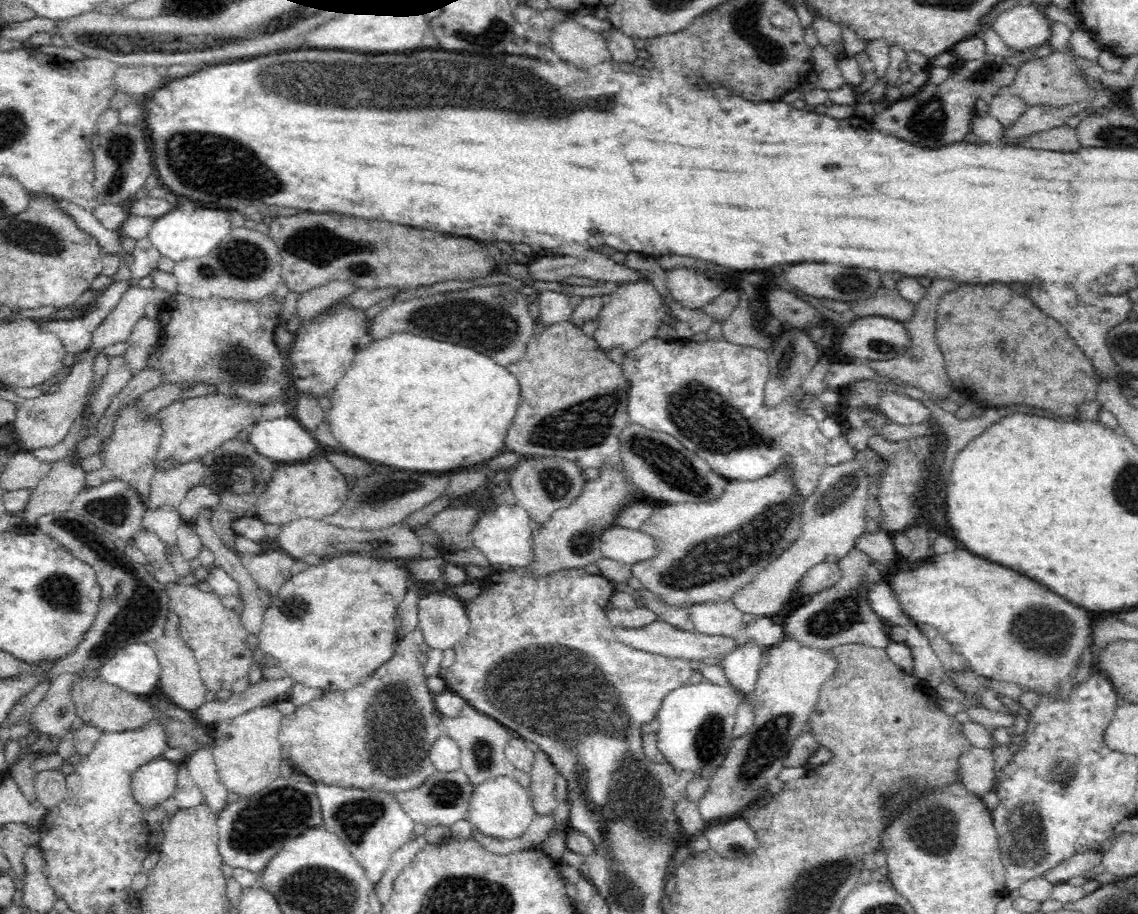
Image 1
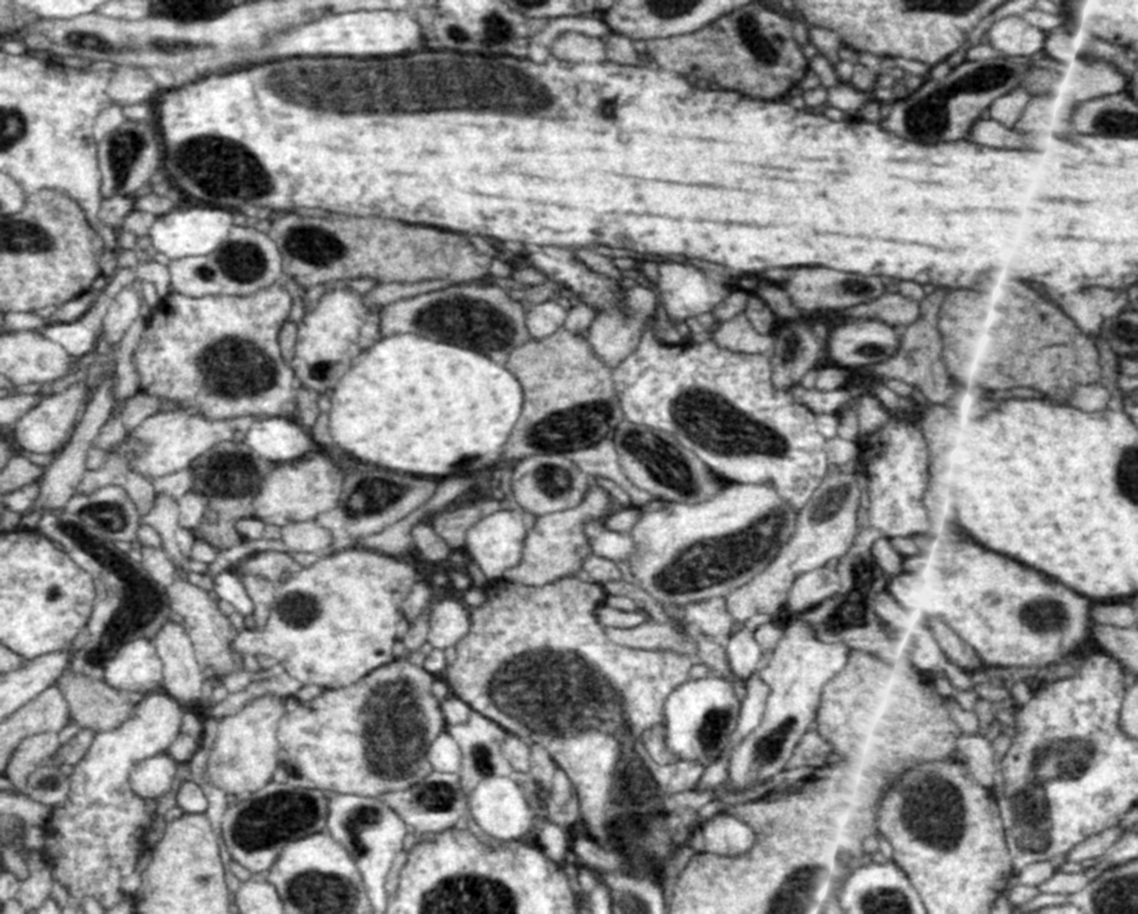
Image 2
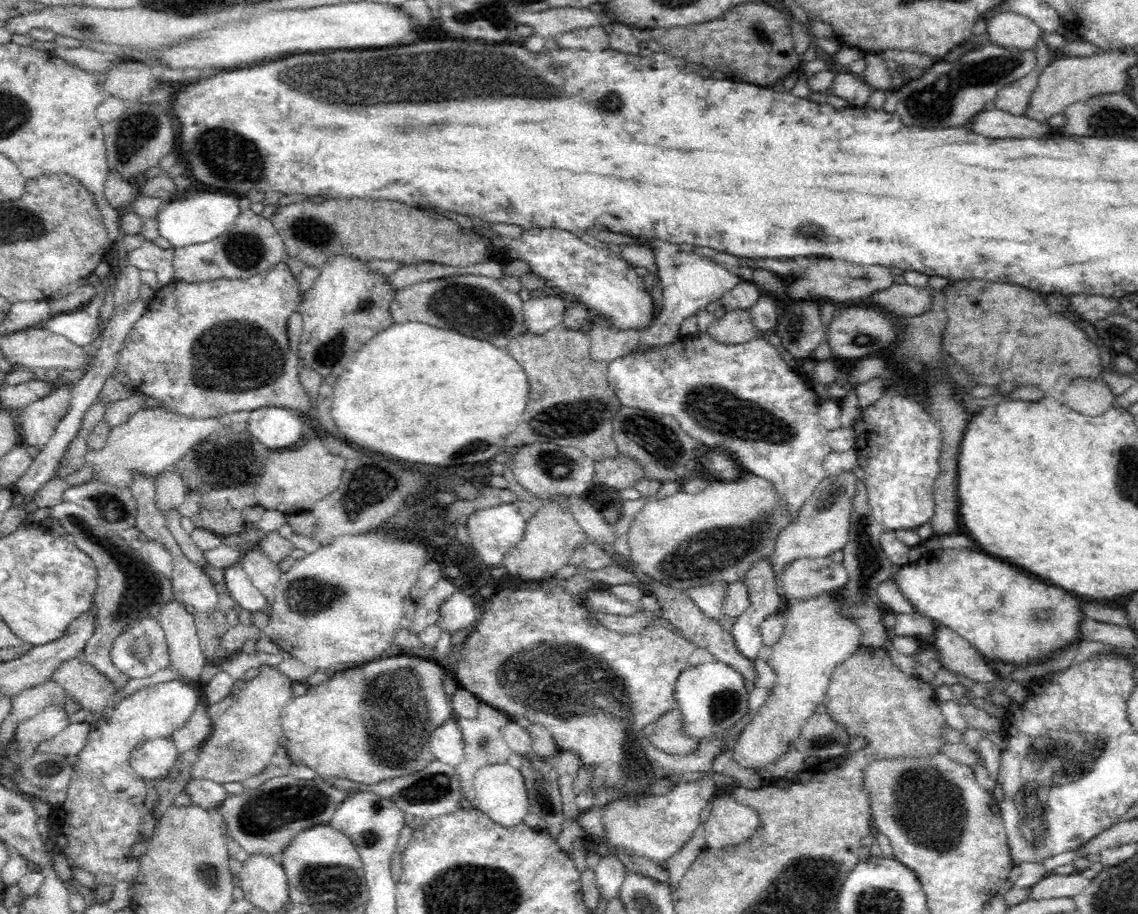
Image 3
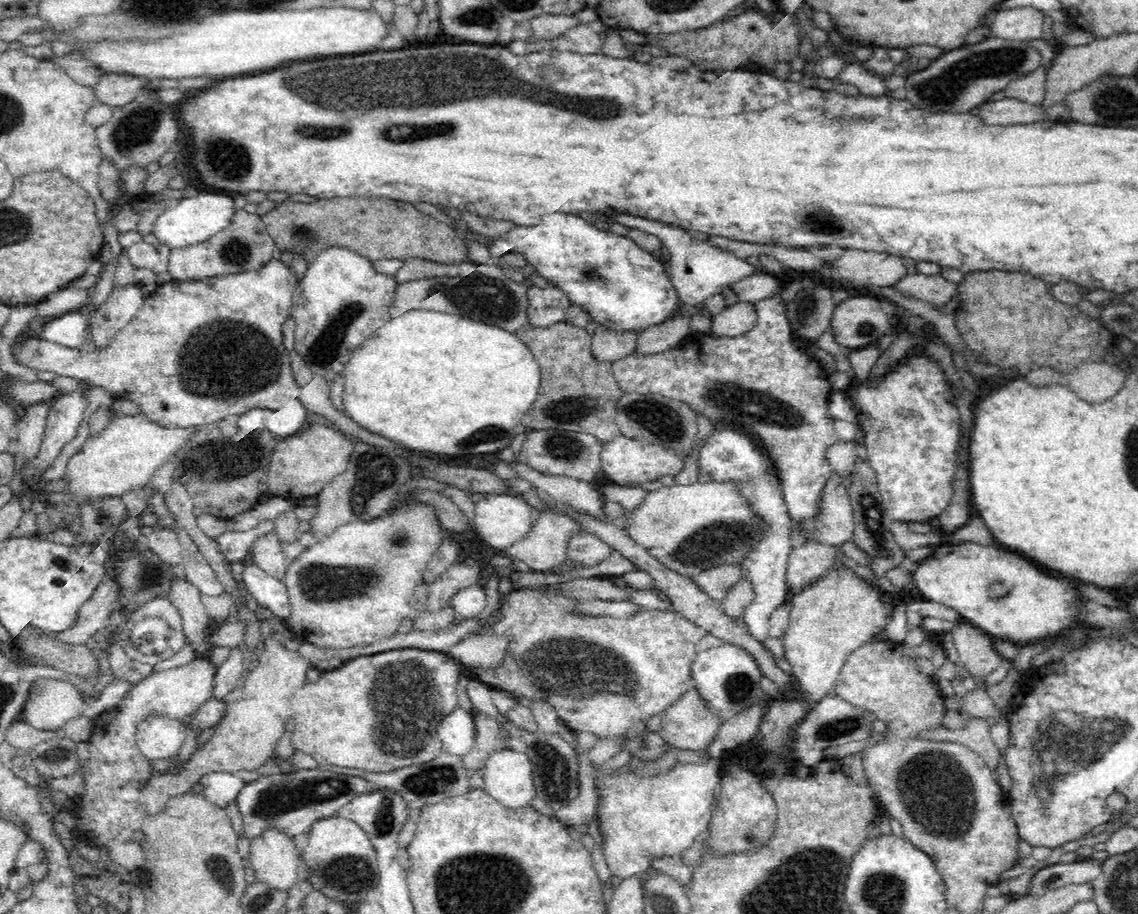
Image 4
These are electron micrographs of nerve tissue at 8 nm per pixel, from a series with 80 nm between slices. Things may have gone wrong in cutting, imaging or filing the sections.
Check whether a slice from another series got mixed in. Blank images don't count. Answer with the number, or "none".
none

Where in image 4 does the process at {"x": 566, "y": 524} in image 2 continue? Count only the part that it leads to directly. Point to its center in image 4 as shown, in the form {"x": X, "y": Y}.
{"x": 545, "y": 549}

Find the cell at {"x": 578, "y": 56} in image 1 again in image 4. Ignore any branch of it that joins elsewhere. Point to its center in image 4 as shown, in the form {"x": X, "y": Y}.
{"x": 584, "y": 38}

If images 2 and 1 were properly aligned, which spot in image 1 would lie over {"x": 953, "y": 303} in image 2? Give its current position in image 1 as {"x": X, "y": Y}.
{"x": 955, "y": 296}

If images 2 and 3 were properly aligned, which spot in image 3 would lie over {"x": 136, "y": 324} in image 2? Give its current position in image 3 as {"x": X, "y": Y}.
{"x": 138, "y": 317}

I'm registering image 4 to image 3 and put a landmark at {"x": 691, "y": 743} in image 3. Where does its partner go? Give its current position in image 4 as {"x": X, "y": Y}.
{"x": 700, "y": 736}

